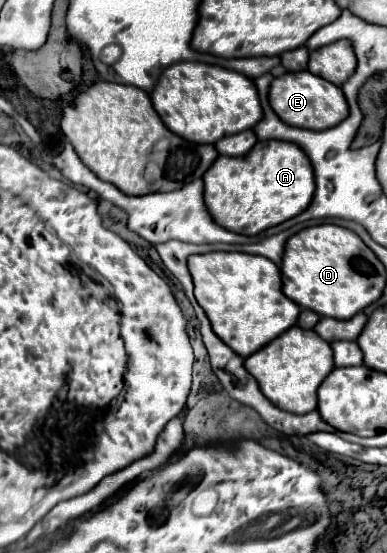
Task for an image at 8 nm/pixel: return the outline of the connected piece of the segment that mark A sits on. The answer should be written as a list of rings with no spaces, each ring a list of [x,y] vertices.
[[[263,140],[249,154],[239,158],[221,156],[203,176],[205,204],[213,220],[237,234],[255,236],[271,226],[277,226],[303,210],[313,200],[315,178],[307,154],[293,142]]]

